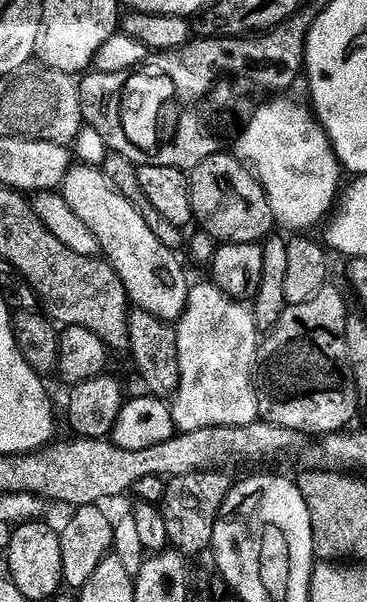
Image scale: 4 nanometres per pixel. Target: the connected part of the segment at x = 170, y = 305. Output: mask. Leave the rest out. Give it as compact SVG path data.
M76 167L69 172L62 192L74 215L78 215L98 239L100 252L122 279L129 302L158 319L179 322L188 306L190 288L180 257L158 241L135 206L116 191L111 179L99 168Z

